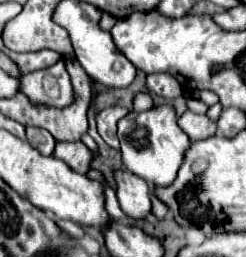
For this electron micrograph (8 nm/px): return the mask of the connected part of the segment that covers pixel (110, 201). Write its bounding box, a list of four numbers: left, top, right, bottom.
[104,188,128,220]

